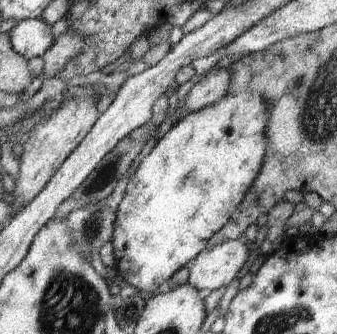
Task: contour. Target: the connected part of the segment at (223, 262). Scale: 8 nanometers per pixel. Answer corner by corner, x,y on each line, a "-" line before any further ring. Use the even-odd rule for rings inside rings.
234,239
202,250
194,260
186,264
190,270
188,283
196,290
216,290
228,286
247,269
252,249
239,239

